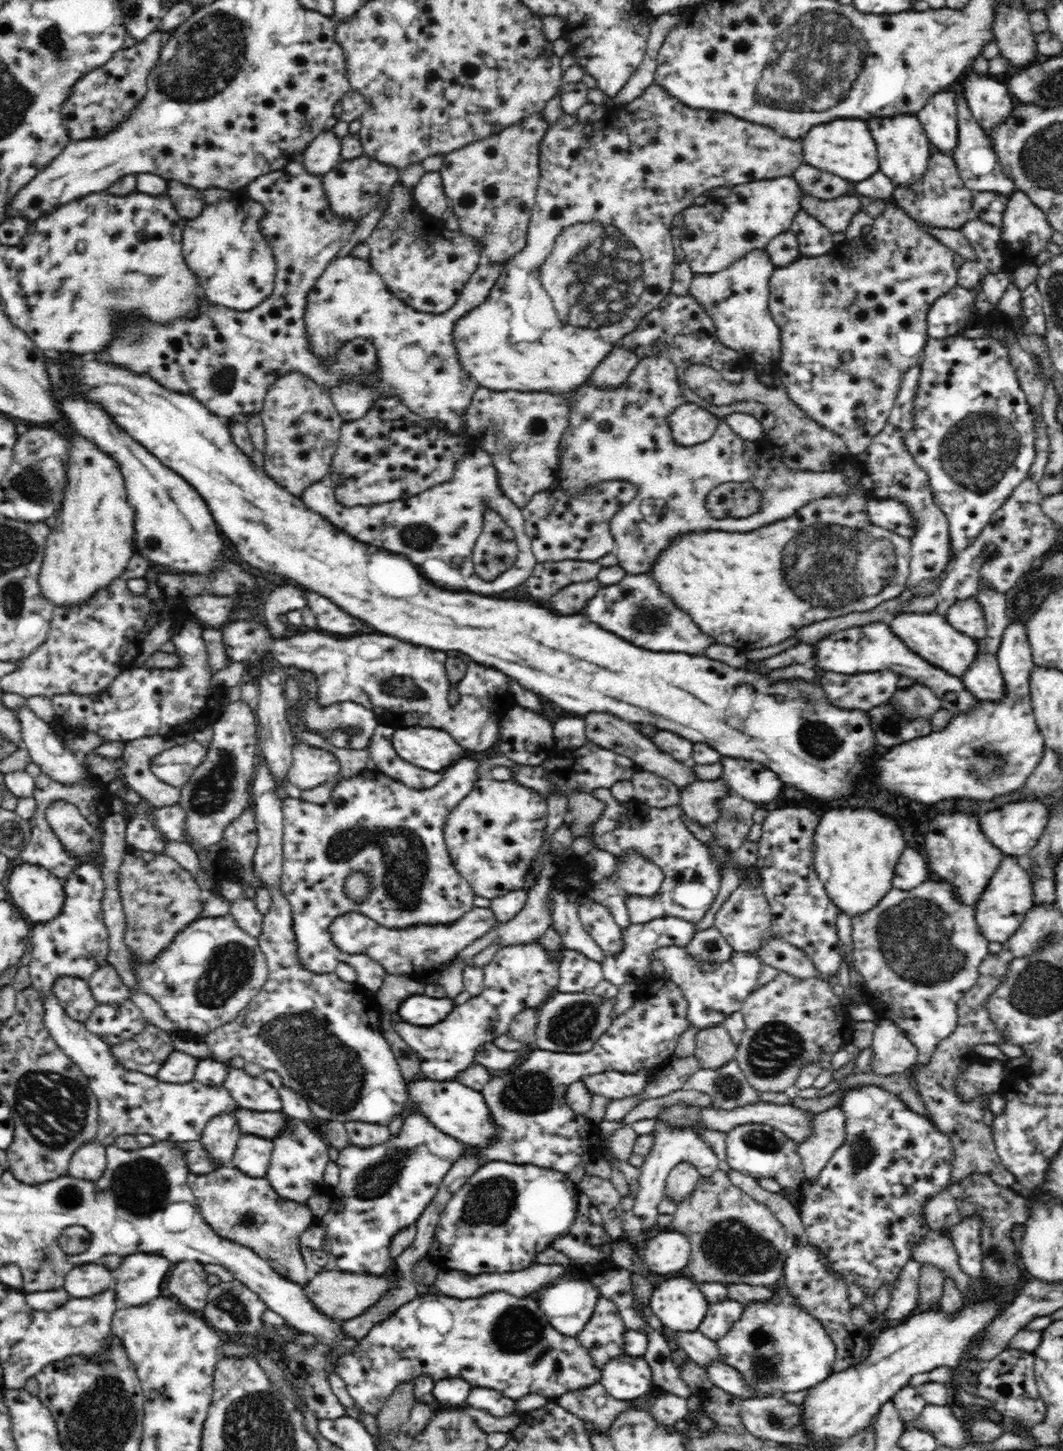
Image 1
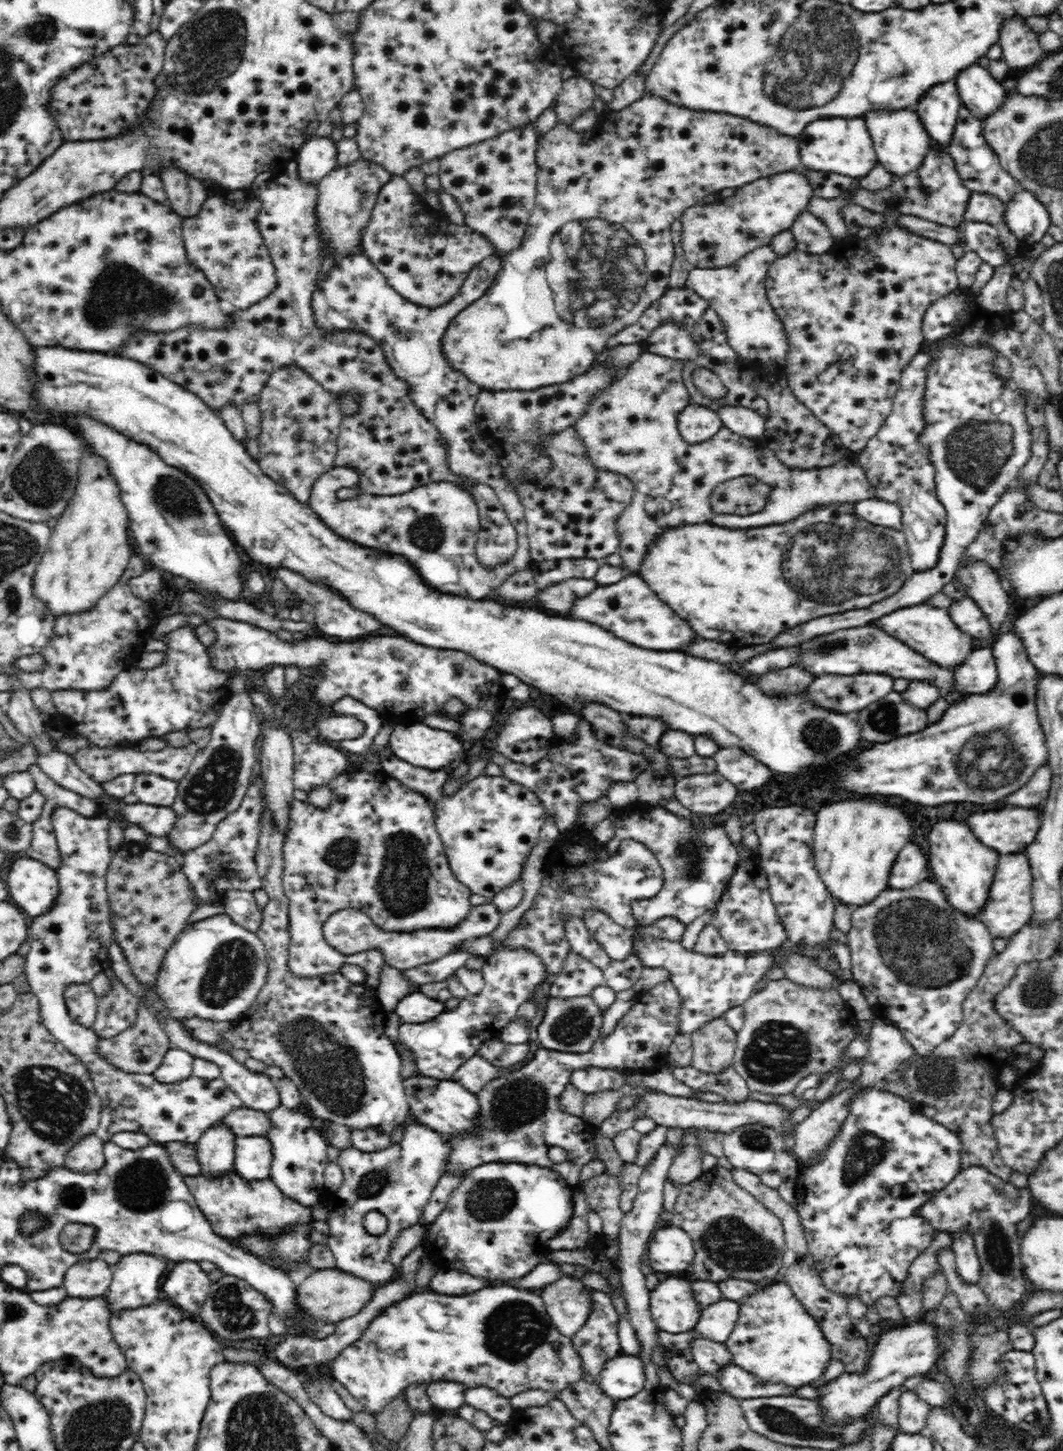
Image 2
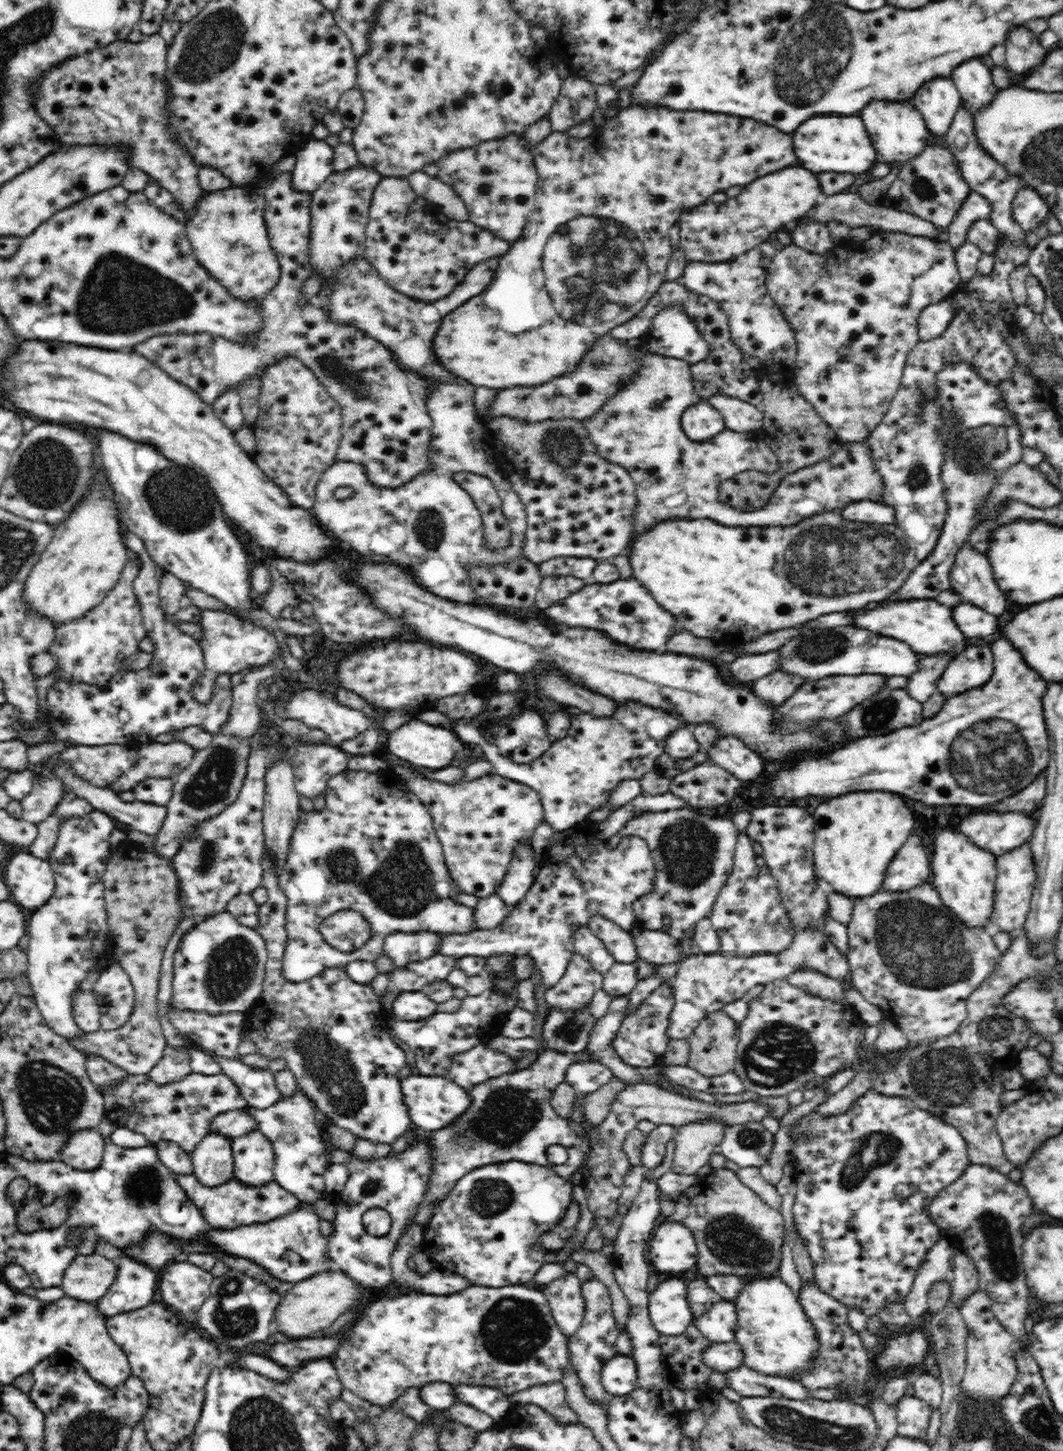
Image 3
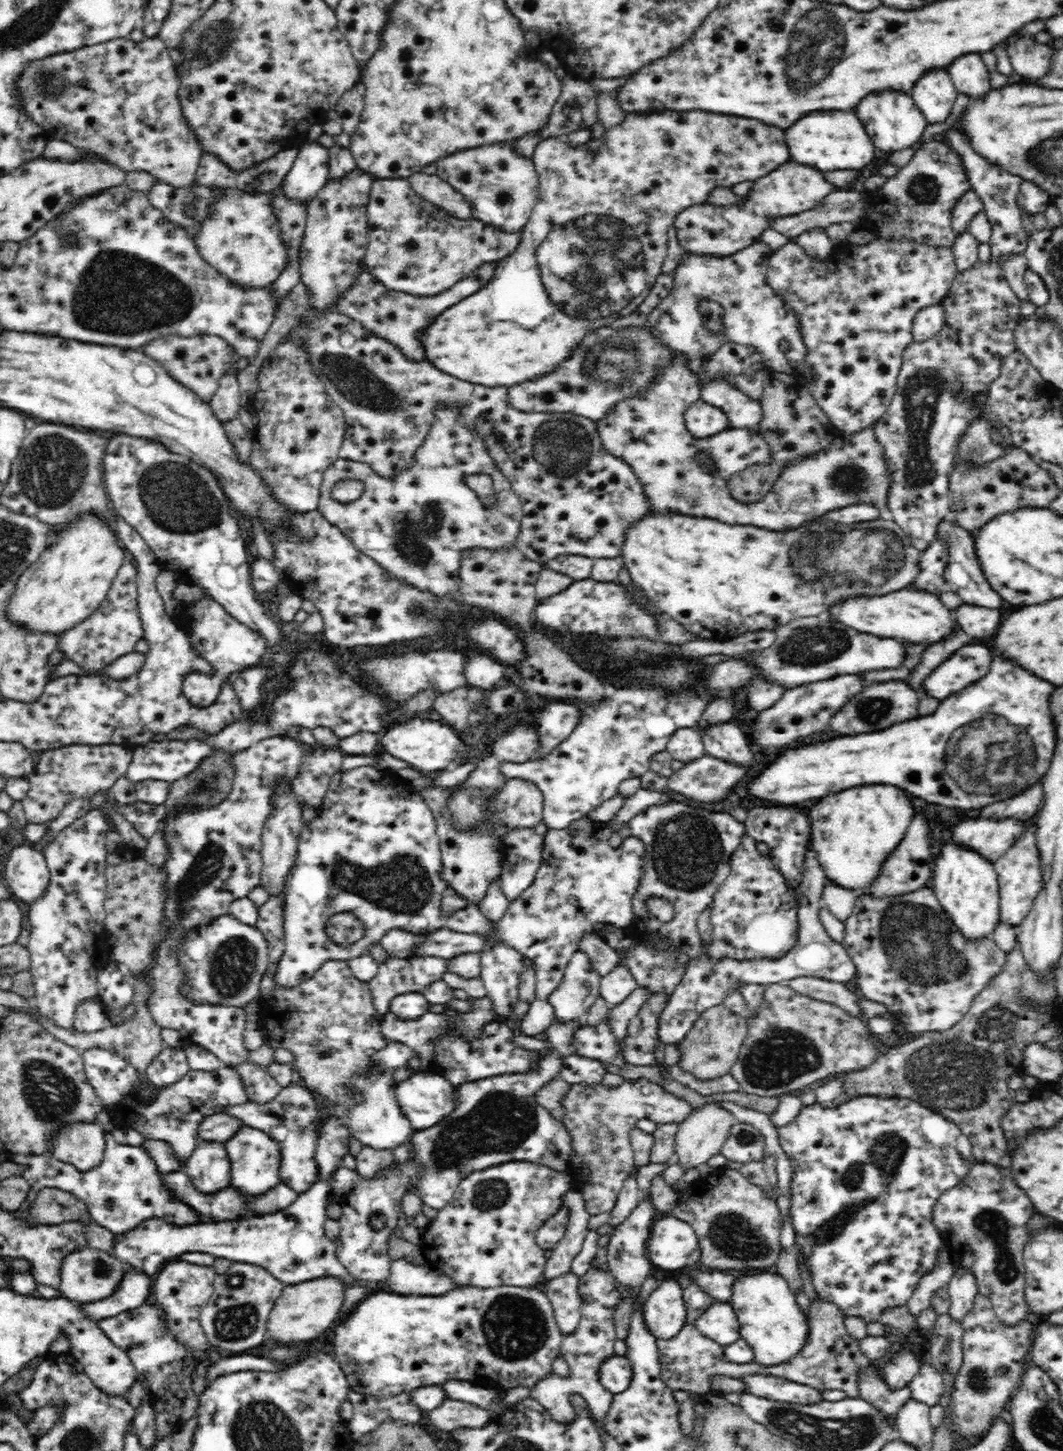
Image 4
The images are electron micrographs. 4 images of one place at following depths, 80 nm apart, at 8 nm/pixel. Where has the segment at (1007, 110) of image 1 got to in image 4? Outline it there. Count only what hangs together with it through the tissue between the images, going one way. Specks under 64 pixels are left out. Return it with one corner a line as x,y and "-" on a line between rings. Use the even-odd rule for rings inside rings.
966,53
954,58
947,71
960,94
966,94
970,98
982,98
993,90
990,85
990,72
978,53

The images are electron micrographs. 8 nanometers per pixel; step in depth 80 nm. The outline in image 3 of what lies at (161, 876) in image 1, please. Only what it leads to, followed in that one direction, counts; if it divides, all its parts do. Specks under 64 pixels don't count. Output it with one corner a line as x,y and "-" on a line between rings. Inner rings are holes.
139,852
131,856
118,856
114,854
108,859
107,869
103,874
103,882
107,884
105,895
106,911
108,912
109,933
117,962
128,974
130,982
135,990
134,1010
129,1021
119,1029
111,1031
96,1031
84,1033
81,1039
74,1039
72,1047
86,1051
89,1054
100,1056
102,1059
122,1067
127,1074
148,1075
149,1072
162,1059
163,1052
168,1043
156,1009
156,995
160,980
160,965
164,950
170,938
174,934
178,924
184,919
184,900
181,898
179,878
177,877
172,858
164,858
150,852

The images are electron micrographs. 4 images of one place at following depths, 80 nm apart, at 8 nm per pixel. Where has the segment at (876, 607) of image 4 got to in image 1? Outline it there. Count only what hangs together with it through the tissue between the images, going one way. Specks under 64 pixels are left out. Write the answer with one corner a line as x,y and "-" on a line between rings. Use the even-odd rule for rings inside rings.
903,612
902,615
895,615
888,623
892,632
916,654
954,677
962,678
973,660
980,654
977,641
954,629
945,615
939,612

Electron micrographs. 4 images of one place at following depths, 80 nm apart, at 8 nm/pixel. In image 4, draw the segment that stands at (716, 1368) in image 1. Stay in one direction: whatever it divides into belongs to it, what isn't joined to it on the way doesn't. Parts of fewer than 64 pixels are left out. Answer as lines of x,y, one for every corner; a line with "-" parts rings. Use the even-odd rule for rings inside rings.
744,1374
736,1378
745,1385
743,1394
790,1404
816,1404
823,1402
820,1391
804,1384
770,1376
768,1374

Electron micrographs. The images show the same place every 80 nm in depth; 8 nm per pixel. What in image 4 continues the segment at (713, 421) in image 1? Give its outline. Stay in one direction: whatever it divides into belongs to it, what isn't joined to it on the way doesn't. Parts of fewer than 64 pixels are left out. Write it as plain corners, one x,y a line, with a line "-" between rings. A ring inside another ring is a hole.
702,400
691,401
685,410
685,426
694,438
708,438
729,429
724,411

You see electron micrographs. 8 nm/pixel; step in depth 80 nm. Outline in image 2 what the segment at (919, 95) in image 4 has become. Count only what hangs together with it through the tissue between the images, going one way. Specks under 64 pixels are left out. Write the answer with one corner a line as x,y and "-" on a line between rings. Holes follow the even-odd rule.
946,81
937,85
919,100
917,114
930,138
948,147
963,102
955,81

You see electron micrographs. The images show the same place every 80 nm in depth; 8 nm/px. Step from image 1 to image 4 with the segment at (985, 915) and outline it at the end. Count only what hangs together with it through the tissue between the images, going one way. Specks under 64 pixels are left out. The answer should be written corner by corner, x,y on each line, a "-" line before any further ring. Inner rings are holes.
1033,829
1026,831
1018,842
1014,843
996,862
998,892
1000,896
999,920
1018,928
1034,906
1034,900
1042,891
1041,855
1037,850
1038,839

